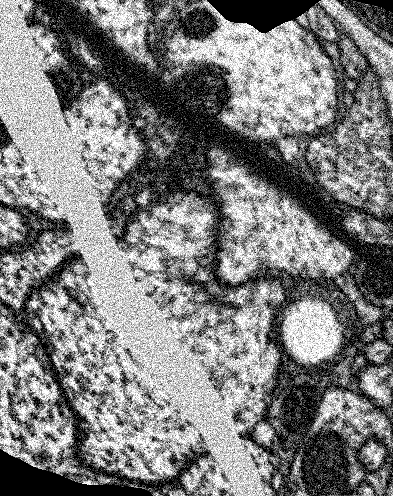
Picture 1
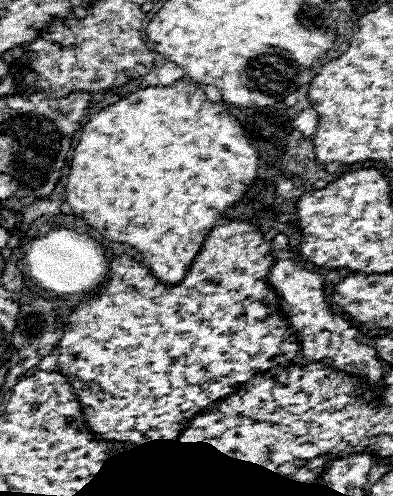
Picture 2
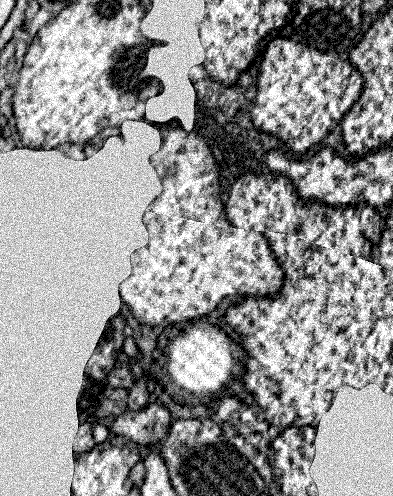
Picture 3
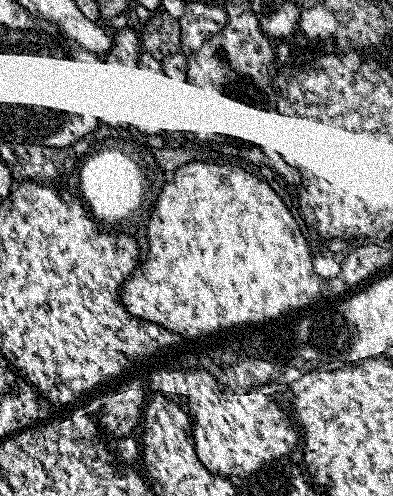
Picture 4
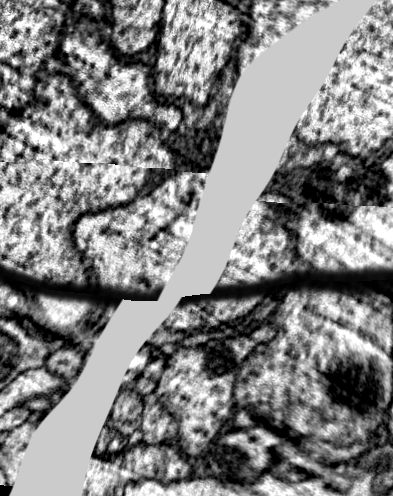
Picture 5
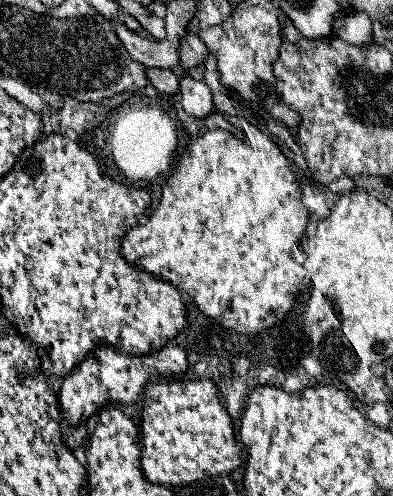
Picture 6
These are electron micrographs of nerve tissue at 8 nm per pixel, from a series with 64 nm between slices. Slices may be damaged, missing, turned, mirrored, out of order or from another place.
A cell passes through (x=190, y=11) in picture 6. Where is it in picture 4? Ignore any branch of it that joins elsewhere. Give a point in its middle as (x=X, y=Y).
(x=161, y=38)

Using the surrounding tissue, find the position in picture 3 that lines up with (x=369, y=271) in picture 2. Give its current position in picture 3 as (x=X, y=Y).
(x=349, y=106)

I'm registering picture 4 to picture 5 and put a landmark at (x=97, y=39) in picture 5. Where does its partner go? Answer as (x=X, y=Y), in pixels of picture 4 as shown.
(x=131, y=406)

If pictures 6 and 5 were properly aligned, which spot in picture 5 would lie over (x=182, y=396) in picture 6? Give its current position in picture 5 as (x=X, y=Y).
(x=184, y=79)

